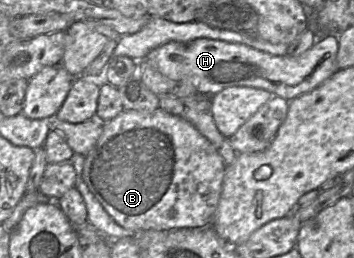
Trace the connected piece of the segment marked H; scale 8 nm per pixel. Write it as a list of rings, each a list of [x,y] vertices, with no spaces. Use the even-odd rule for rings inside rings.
[[[338,35],[320,37],[309,50],[298,57],[273,56],[242,44],[196,39],[161,45],[150,51],[143,61],[167,78],[192,86],[195,93],[212,97],[229,87],[253,87],[291,101],[312,91],[338,71],[338,48]]]

